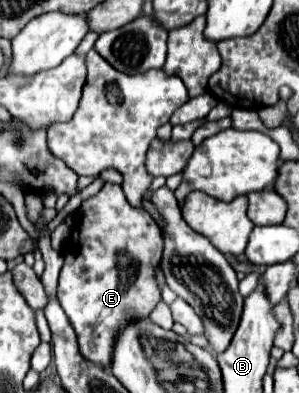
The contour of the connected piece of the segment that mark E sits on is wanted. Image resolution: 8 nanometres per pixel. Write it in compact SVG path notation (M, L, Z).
M106 183L100 189L100 193L82 203L80 211L82 219L72 229L72 235L66 247L62 249L64 267L60 271L60 281L58 281L58 301L78 335L80 353L92 363L110 365L114 333L128 319L150 315L154 305L160 301L160 291L154 281L154 267L160 263L164 241L156 221L148 215L148 211L134 209L126 201L120 185Z

